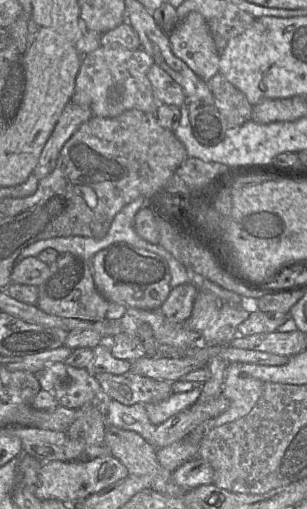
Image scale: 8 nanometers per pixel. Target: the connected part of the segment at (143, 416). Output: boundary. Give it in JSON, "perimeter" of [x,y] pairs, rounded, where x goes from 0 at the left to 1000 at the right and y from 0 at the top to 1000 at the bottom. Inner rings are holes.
{"perimeter":[[[362,784],[342,829],[378,841],[440,847],[492,868],[508,837],[489,829],[472,800],[459,792],[404,796]]]}

